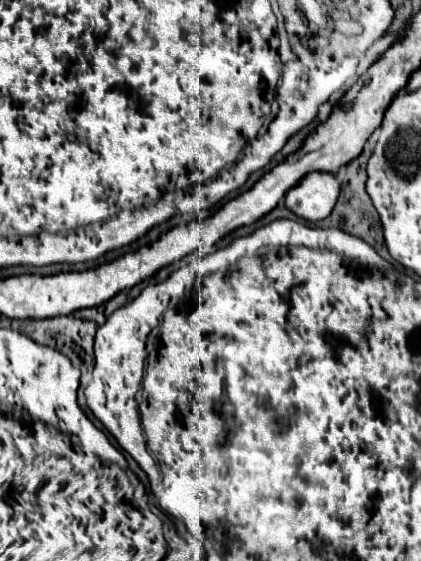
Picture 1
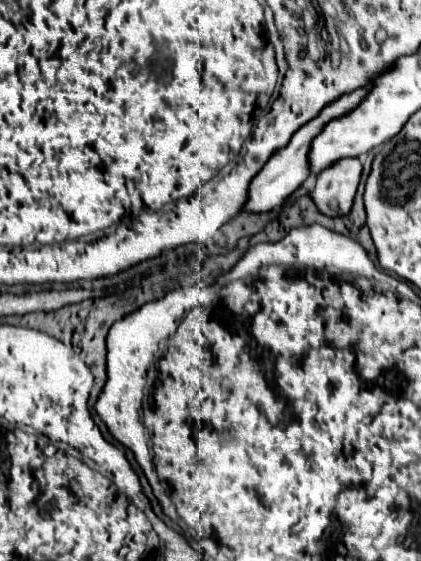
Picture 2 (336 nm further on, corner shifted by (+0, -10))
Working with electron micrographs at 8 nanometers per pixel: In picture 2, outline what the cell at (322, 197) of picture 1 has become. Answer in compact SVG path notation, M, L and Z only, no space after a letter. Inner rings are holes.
M358 158L340 160L322 170L312 190L312 200L326 216L342 216L352 208L352 200L362 176L362 162Z

